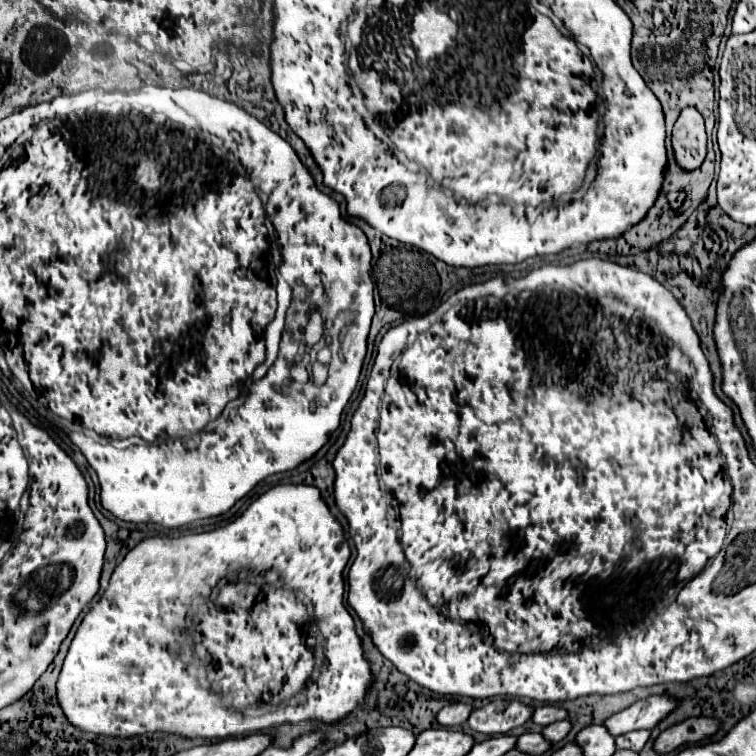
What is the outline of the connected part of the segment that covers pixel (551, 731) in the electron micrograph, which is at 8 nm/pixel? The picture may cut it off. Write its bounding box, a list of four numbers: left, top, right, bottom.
[543,720,571,742]

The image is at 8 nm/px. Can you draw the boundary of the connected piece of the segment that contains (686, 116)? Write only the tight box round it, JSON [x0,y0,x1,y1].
[673,106,707,170]

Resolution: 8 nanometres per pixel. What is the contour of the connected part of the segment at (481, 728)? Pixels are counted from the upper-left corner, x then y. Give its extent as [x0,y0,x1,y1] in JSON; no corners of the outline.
[469,700,533,734]

